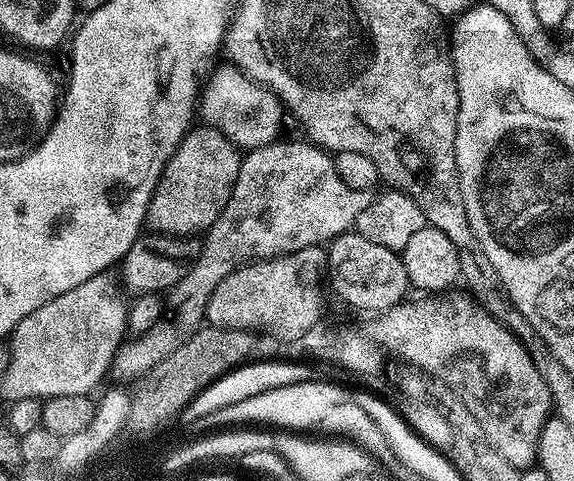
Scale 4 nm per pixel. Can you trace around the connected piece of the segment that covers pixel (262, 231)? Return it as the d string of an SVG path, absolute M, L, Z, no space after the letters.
M277 139L268 145L257 149L249 149L240 158L238 179L232 188L230 199L226 207L222 207L222 215L203 234L204 246L200 249L200 258L197 256L186 275L170 291L170 315L161 317L154 327L144 333L133 336L121 344L112 360L111 376L120 381L132 381L144 376L155 365L162 363L170 351L178 351L182 343L186 343L196 334L196 330L205 324L210 295L214 295L214 287L226 279L241 265L253 261L268 261L271 257L281 257L294 251L302 251L302 247L311 245L323 246L331 242L332 238L340 233L349 232L355 221L372 202L373 194L369 191L354 191L354 187L346 187L342 179L338 179L338 171L334 167L332 157L319 145L309 143L307 140L284 141Z

